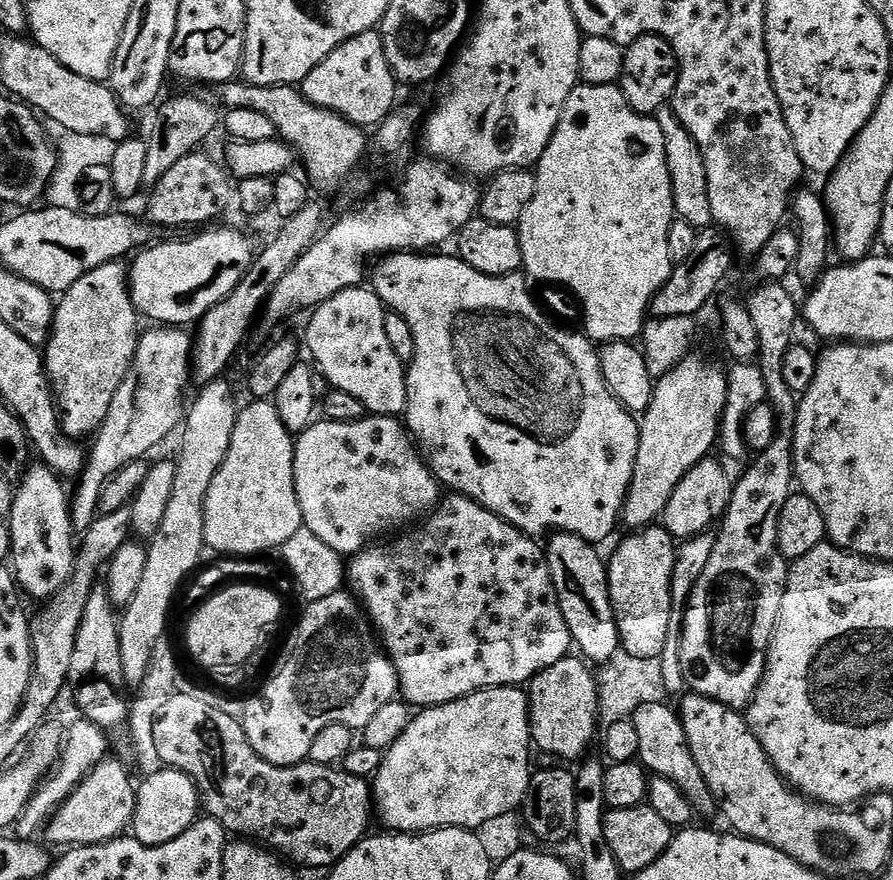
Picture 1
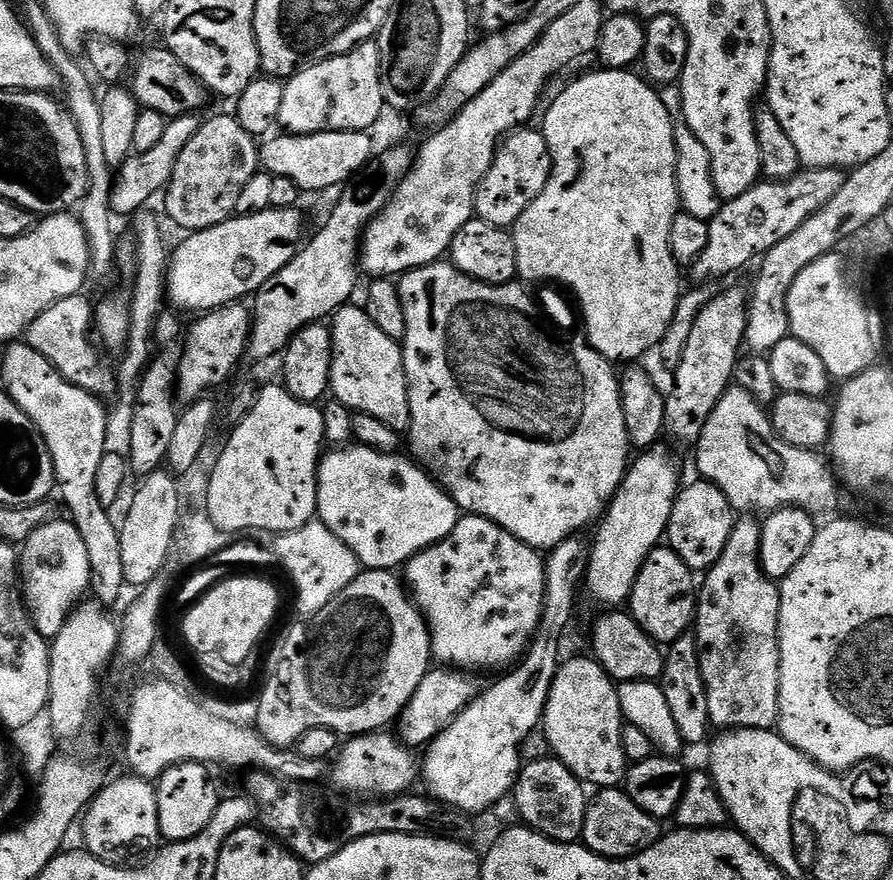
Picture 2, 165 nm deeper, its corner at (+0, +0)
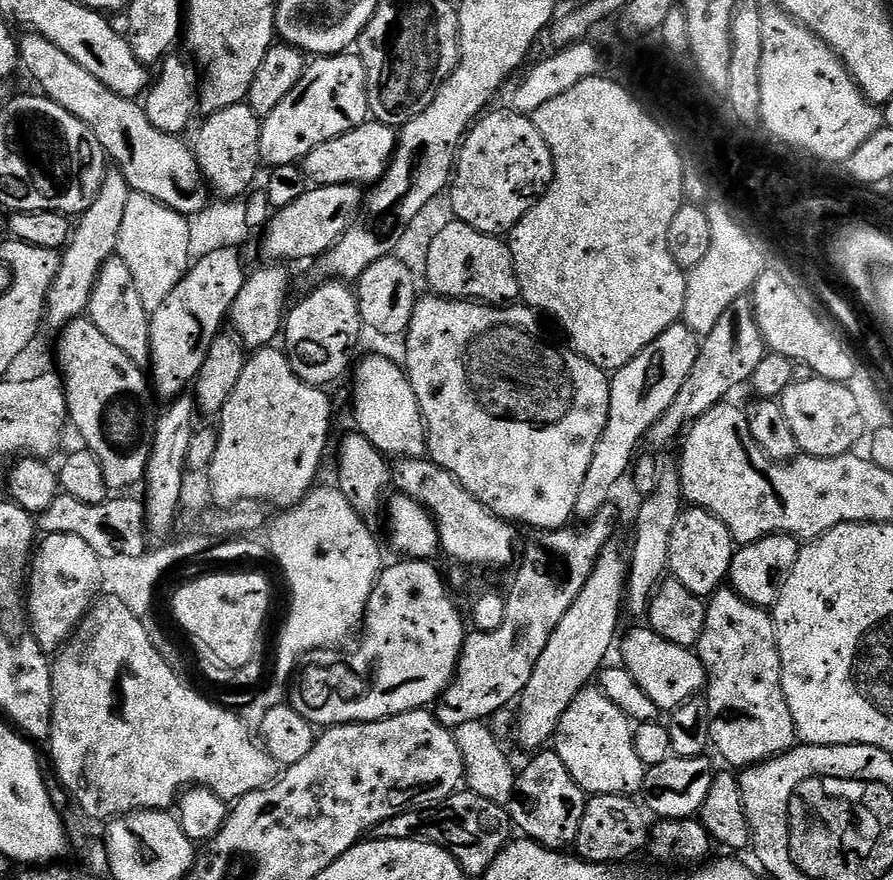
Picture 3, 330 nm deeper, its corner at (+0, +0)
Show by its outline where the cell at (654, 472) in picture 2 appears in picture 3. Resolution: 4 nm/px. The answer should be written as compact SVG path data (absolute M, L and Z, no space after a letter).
M609 546L602 550L602 554L598 558L598 562L594 566L592 571L592 577L586 582L586 586L582 586L582 594L578 594L578 598L574 598L574 606L570 606L570 610L566 610L566 614L562 614L562 622L558 622L558 626L554 626L554 634L550 634L550 642L546 642L546 650L542 650L542 654L538 658L538 662L534 666L534 670L530 674L530 682L526 682L523 692L518 697L518 705L520 704L520 713L516 716L516 740L524 748L532 748L531 750L540 750L545 747L544 744L555 737L559 727L562 714L566 714L566 710L570 706L570 702L574 702L574 698L578 695L582 689L589 687L597 679L598 673L601 668L605 667L606 661L604 660L608 656L608 651L613 651L614 645L618 640L618 632L616 636L616 627L620 624L620 608L622 607L626 598L625 590L628 578L628 562L625 553L615 552L615 547Z

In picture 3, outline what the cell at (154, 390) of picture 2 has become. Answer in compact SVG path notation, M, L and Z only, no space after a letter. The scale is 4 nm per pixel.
M237 246L222 248L197 259L158 310L149 315L151 356L150 384L155 395L166 402L187 391L200 373L214 338L231 313L234 299L247 280L246 267Z

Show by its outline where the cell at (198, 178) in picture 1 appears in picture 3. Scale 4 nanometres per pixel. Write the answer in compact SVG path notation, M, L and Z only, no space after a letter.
M246 102L218 110L203 121L196 136L194 151L204 182L220 198L240 198L253 187L256 167L261 167L260 126L261 117Z

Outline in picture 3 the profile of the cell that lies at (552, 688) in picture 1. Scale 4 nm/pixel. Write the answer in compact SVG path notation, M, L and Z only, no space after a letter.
M589 686L576 695L566 714L562 714L560 727L554 737L554 751L558 758L562 758L566 770L570 770L570 778L574 778L574 782L578 782L588 796L632 796L643 789L646 771L642 758L638 758L638 750L634 750L633 731L633 721L622 714L622 710L618 710L618 706L614 706L614 702L610 702L610 698L606 698L599 687Z

